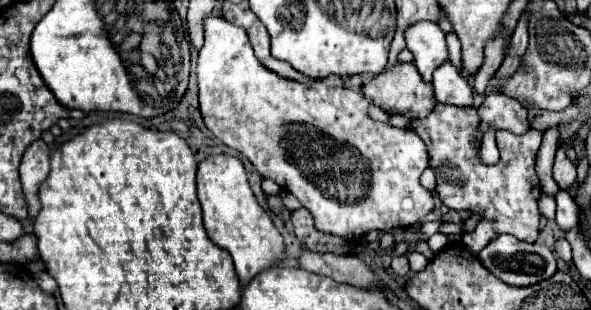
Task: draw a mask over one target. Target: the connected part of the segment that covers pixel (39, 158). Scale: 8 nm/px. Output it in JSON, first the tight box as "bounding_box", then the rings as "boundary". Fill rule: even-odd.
{"bounding_box":[19,139,49,217],"boundary":[[[43,139],[33,141],[19,165],[19,179],[23,185],[25,193],[25,203],[29,207],[29,217],[35,217],[39,211],[39,201],[37,201],[37,185],[47,177],[49,173],[49,145]]]}

